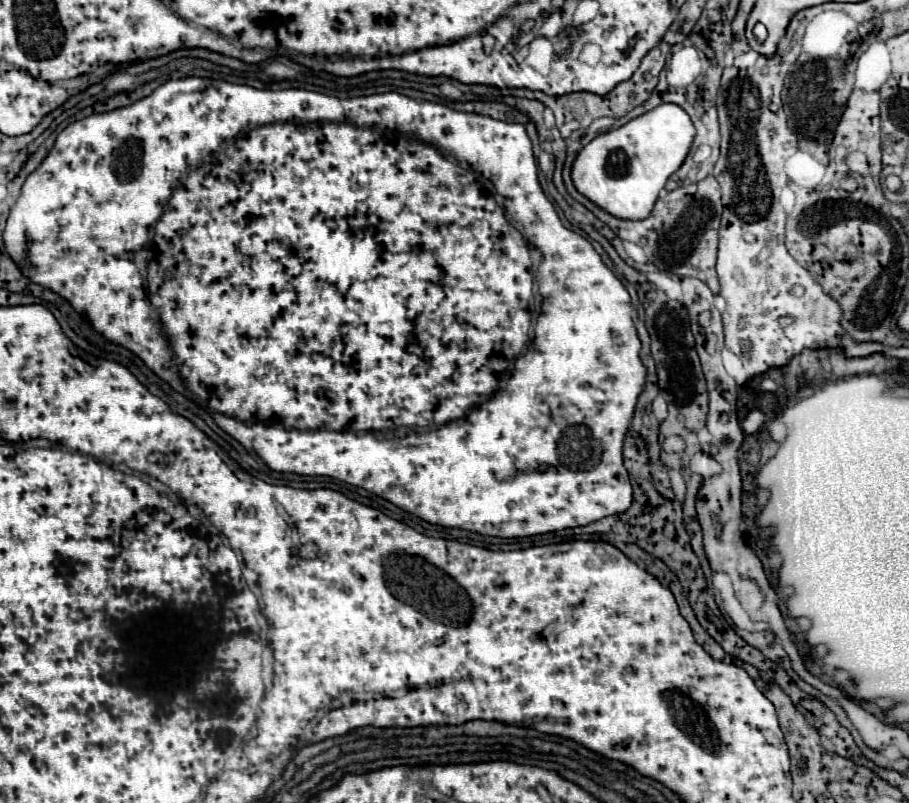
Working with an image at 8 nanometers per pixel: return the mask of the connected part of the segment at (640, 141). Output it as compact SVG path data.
M663 103L663 105L647 111L645 115L631 119L623 127L601 133L591 143L587 143L579 151L577 159L573 161L571 179L583 197L587 197L589 201L593 201L597 207L611 213L613 217L645 219L645 217L649 217L649 213L659 197L659 191L665 187L665 181L669 179L669 175L675 173L675 169L679 169L679 165L685 161L685 157L691 149L693 137L695 137L695 127L693 127L689 115L679 105Z

